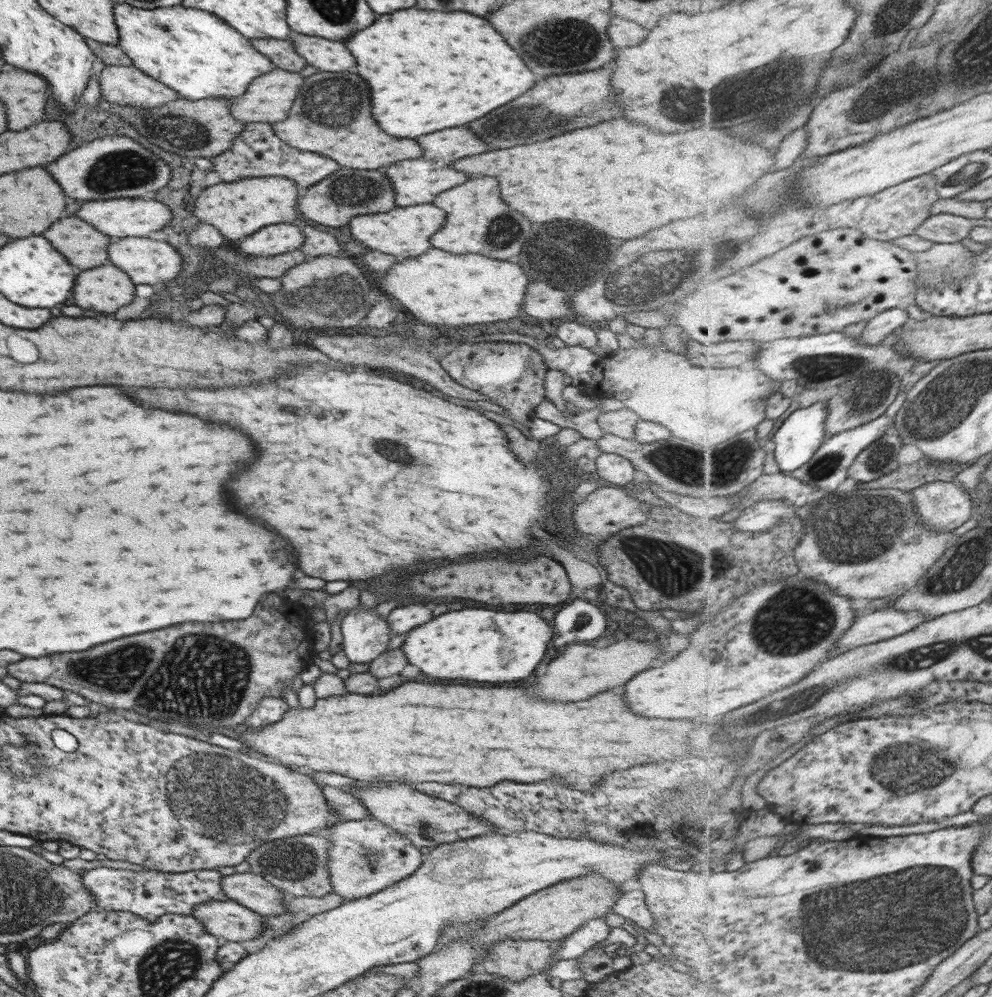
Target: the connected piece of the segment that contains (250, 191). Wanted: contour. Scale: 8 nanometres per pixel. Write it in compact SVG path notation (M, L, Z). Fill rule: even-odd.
M279 176L241 178L237 182L219 182L205 187L195 198L192 210L200 222L211 224L227 241L239 241L267 224L298 223L295 200L299 197L297 194L302 191L289 178Z

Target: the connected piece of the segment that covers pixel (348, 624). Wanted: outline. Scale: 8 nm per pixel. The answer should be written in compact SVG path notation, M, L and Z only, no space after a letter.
M375 606L349 609L340 622L341 650L353 664L369 664L377 658L389 642L389 628L385 617L379 616Z

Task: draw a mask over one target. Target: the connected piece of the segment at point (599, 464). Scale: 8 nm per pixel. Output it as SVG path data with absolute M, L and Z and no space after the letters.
M601 453L595 458L595 474L615 487L623 487L633 479L634 469L629 460L620 455Z

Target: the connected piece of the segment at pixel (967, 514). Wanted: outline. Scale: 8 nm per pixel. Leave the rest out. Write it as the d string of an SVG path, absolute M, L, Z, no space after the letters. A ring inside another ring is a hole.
M954 481L920 484L912 494L920 522L936 532L951 532L974 514L971 491Z

